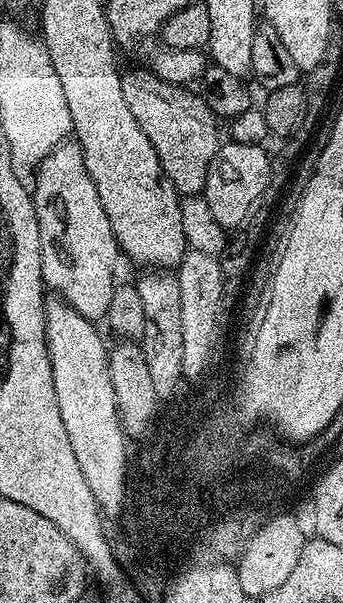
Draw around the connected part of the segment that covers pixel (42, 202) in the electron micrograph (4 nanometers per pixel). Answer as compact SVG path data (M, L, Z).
M66 141L58 145L37 166L31 187L35 217L39 221L41 275L45 278L46 288L64 299L65 303L84 319L104 320L115 286L113 278L117 275L119 248L115 233L111 229L111 221L107 221L103 201L99 201L99 189L95 189L95 181L91 181L91 173L87 173L87 161L83 161L81 146L76 141Z

